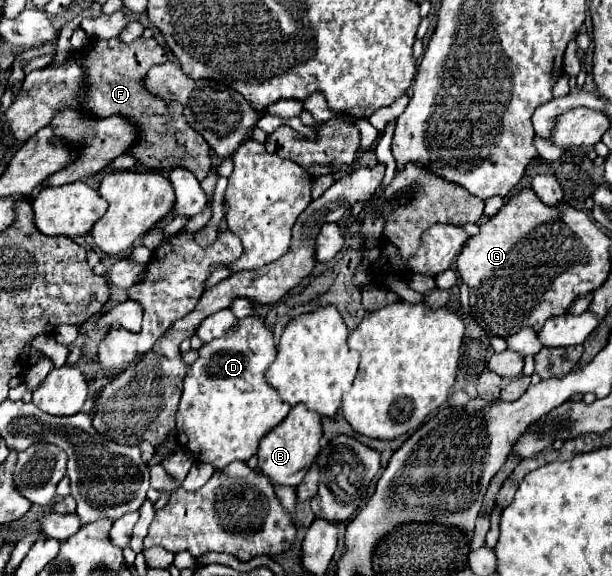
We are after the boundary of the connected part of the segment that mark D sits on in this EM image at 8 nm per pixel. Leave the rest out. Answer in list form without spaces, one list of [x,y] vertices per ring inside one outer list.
[[[260,317],[240,319],[240,325],[236,329],[230,329],[228,333],[224,333],[224,337],[206,343],[200,349],[200,359],[190,367],[184,379],[184,393],[176,413],[174,429],[180,447],[190,449],[196,461],[210,463],[216,471],[222,471],[232,461],[248,461],[252,455],[256,455],[260,439],[268,435],[276,425],[280,425],[290,411],[290,405],[280,401],[278,393],[266,381],[266,371],[272,365],[274,357],[276,347],[272,341],[272,331]]]

